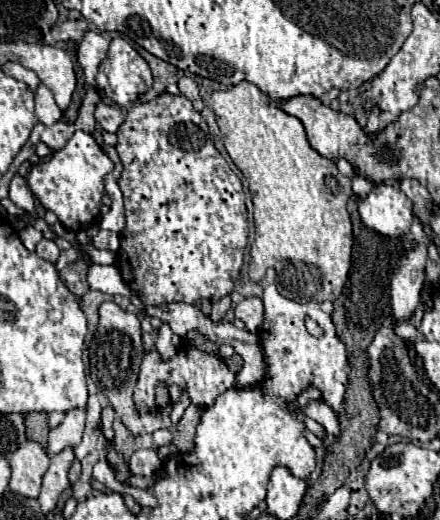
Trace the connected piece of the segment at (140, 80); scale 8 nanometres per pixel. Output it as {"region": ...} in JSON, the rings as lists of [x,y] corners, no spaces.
{"region":[[[117,37],[111,41],[107,59],[99,65],[95,85],[113,103],[129,105],[153,85],[153,79],[145,59],[127,41]]]}

